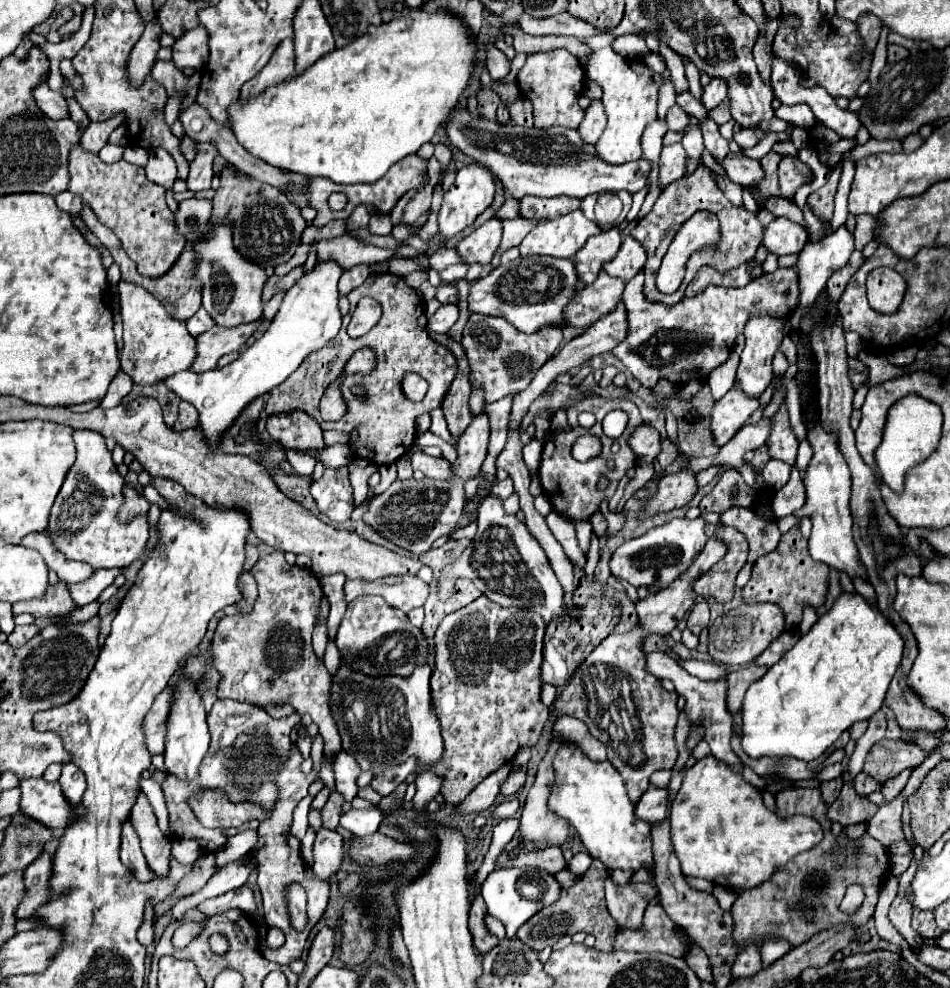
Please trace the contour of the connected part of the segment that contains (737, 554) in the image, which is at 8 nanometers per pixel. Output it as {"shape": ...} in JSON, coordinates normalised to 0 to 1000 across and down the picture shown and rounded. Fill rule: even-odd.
{"shape":[[[743,531],[743,544],[758,544],[762,552],[766,552],[766,560],[762,566],[758,566],[745,580],[739,580],[728,596],[733,596],[735,602],[741,604],[752,604],[756,610],[766,610],[773,602],[773,586],[777,578],[783,574],[785,564],[787,564],[787,548],[783,548],[781,539],[775,535],[766,533],[756,533],[756,531]]]}

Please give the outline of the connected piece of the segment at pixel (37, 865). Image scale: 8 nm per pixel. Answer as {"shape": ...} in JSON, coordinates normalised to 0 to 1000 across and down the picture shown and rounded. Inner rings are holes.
{"shape":[[[44,861],[44,865],[36,873],[32,873],[29,880],[25,882],[25,896],[29,908],[25,908],[23,916],[17,920],[17,930],[29,930],[38,922],[38,918],[51,912],[53,884],[55,884],[55,863]]]}

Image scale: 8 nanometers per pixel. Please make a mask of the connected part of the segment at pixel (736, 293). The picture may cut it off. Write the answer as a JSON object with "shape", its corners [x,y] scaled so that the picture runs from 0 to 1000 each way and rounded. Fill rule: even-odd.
{"shape":[[[817,272],[815,276],[806,276],[775,293],[747,288],[741,297],[728,303],[720,301],[707,311],[680,305],[676,288],[676,274],[659,286],[655,307],[661,317],[661,341],[642,355],[676,392],[688,392],[695,382],[714,390],[720,390],[726,384],[743,384],[752,371],[766,363],[773,343],[783,337],[783,329],[789,321],[811,319],[829,323],[840,309],[840,282],[836,272]]]}

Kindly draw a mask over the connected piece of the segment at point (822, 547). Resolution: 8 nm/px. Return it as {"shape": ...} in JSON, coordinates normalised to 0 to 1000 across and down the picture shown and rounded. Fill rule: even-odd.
{"shape":[[[861,428],[857,434],[851,436],[851,444],[857,454],[857,463],[848,475],[848,511],[837,517],[836,522],[855,523],[855,541],[853,541],[853,562],[859,568],[865,568],[880,578],[888,578],[895,582],[895,586],[912,584],[912,576],[905,568],[901,550],[897,546],[897,521],[893,515],[895,505],[895,479],[893,471],[888,471],[888,463],[884,463],[884,456],[880,454],[880,440],[865,434]]]}

